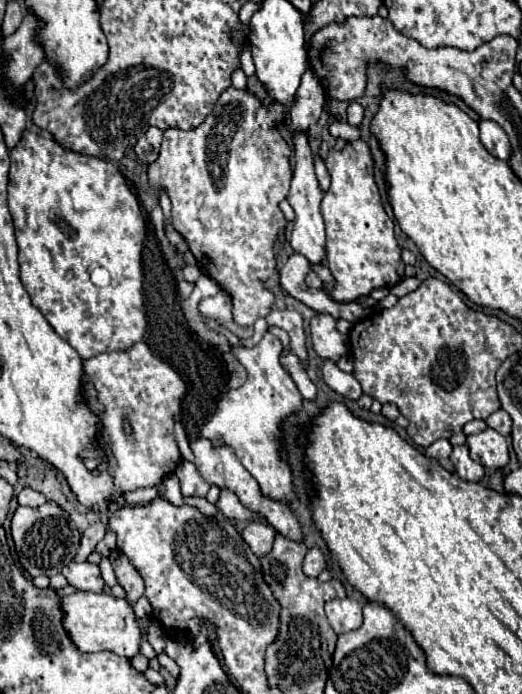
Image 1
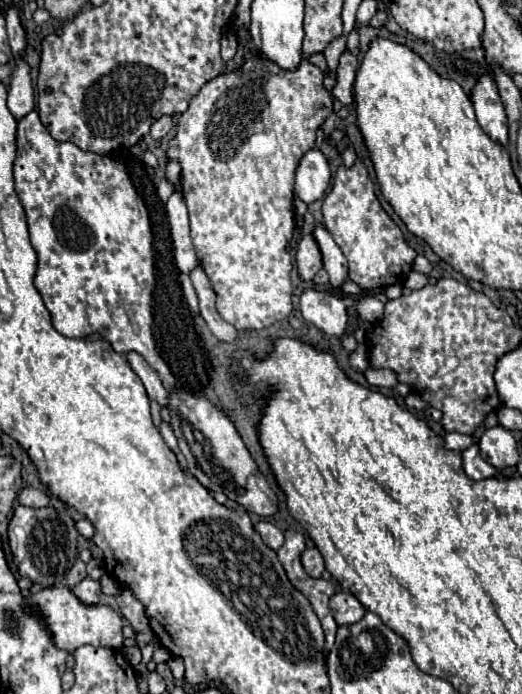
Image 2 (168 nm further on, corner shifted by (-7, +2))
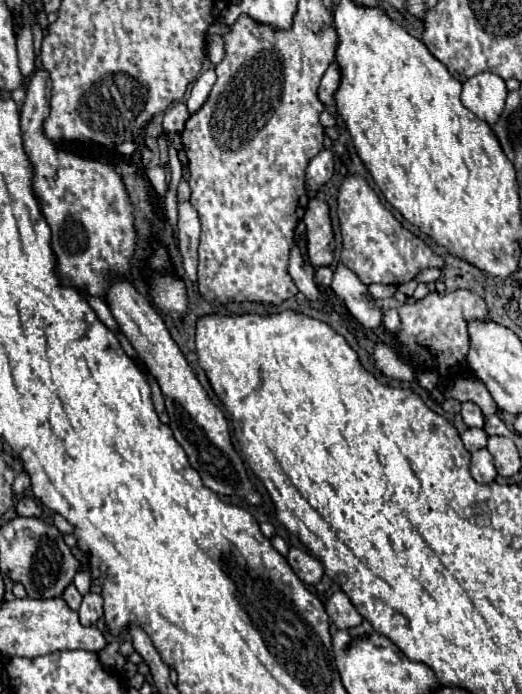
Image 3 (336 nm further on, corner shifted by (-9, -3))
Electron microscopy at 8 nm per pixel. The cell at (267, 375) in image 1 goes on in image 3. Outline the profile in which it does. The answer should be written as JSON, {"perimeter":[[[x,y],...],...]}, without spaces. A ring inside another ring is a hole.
{"perimeter":[[[176,198],[178,204],[178,238],[180,252],[184,256],[184,270],[188,280],[196,286],[196,268],[198,268],[198,240],[200,240],[200,220],[196,210],[188,200]]]}

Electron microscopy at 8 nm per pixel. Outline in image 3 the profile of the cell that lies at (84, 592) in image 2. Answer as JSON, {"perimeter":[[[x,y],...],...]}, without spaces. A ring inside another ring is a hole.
{"perimeter":[[[88,592],[88,594],[84,596],[84,600],[82,600],[80,610],[78,610],[78,614],[80,614],[80,624],[82,624],[82,626],[92,626],[92,624],[96,624],[96,622],[102,618],[102,614],[104,614],[102,604],[104,604],[104,600],[102,600],[100,594]]]}

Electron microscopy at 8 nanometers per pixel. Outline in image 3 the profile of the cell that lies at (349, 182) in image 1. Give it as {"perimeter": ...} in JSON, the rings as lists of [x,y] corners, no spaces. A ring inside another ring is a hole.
{"perimeter":[[[348,176],[338,192],[338,218],[342,228],[342,254],[340,260],[350,268],[364,284],[394,284],[400,286],[424,268],[444,268],[442,256],[438,256],[424,240],[406,230],[390,210],[386,210],[374,190],[360,176]]]}

